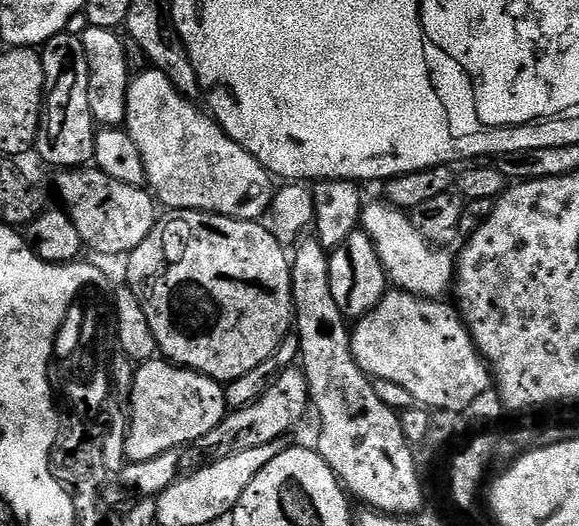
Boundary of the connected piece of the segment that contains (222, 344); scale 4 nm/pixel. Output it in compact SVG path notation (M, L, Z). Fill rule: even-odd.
M172 209L164 214L157 218L154 229L148 234L146 241L142 241L142 245L138 245L127 256L128 279L126 279L126 286L132 290L134 297L138 297L138 301L142 305L142 313L146 313L146 321L150 321L150 329L156 338L159 354L167 362L174 363L177 367L187 367L190 371L197 371L199 375L205 375L218 380L222 385L227 385L232 379L242 377L242 373L250 373L250 369L262 365L262 361L269 359L278 349L280 342L293 330L292 265L289 252L284 244L275 238L271 230L260 221L231 219L209 211Z

